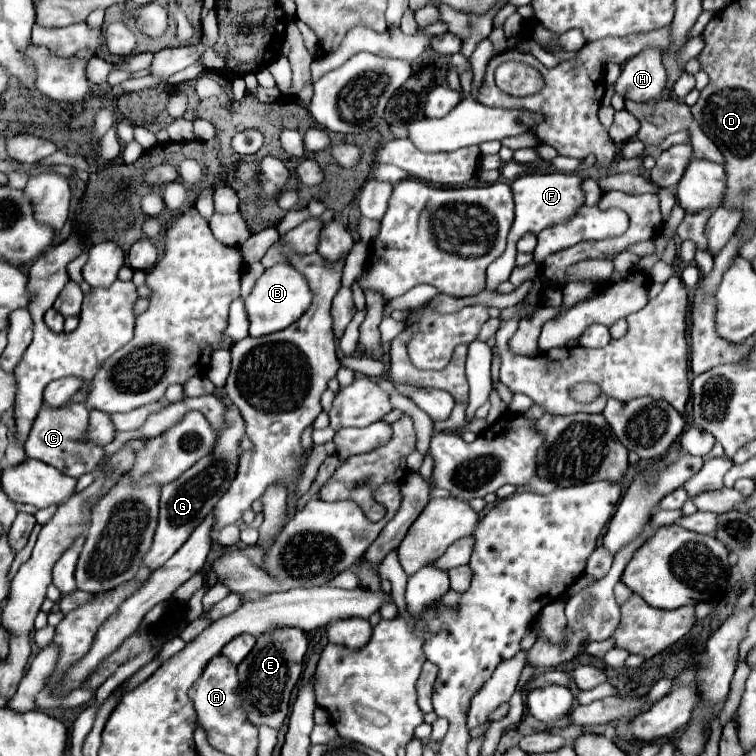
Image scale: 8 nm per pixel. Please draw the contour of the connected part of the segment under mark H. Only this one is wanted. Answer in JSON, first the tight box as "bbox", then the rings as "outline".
{"bbox":[616,48,666,102],"outline":[[[646,48],[630,58],[616,82],[620,96],[634,102],[646,102],[662,96],[666,88],[666,66],[662,66],[662,48]]]}

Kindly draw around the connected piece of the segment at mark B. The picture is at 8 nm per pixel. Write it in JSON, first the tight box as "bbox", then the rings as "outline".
{"bbox":[244,262,312,336],"outline":[[[280,262],[278,266],[268,268],[258,278],[254,290],[244,302],[246,302],[248,320],[250,320],[250,336],[264,336],[264,334],[272,334],[294,324],[310,308],[312,294],[302,272],[294,270],[290,262]]]}

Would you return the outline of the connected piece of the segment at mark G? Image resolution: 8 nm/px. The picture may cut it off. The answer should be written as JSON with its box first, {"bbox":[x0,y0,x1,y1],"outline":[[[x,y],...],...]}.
{"bbox":[142,406,244,570],"outline":[[[230,406],[226,412],[228,426],[220,432],[218,446],[212,454],[196,462],[192,468],[188,468],[180,478],[174,482],[162,486],[162,498],[160,498],[160,516],[158,526],[154,532],[152,546],[142,560],[142,566],[148,570],[158,570],[192,534],[192,530],[206,518],[206,514],[216,506],[216,502],[224,496],[224,492],[230,488],[236,468],[238,468],[238,456],[240,456],[240,438],[244,436],[244,422],[236,406]]]}

